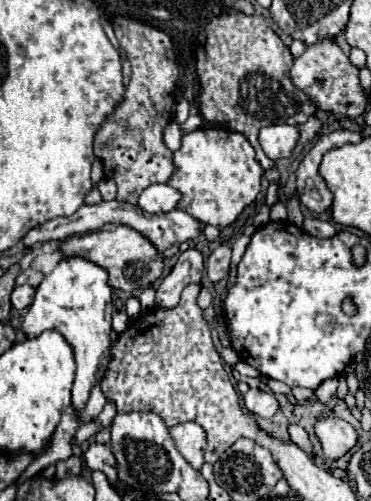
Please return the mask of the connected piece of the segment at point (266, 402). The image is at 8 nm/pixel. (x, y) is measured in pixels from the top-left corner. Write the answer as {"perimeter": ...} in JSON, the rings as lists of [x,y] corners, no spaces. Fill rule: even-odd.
{"perimeter":[[[251,388],[247,394],[243,394],[243,404],[251,414],[257,414],[261,418],[271,418],[279,408],[275,396],[259,388]]]}

